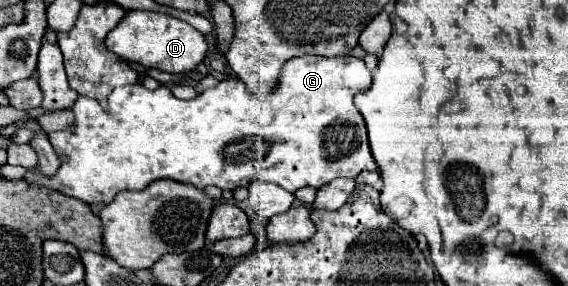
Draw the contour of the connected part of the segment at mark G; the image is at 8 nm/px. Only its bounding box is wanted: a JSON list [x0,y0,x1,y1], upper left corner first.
[25,56,377,204]

